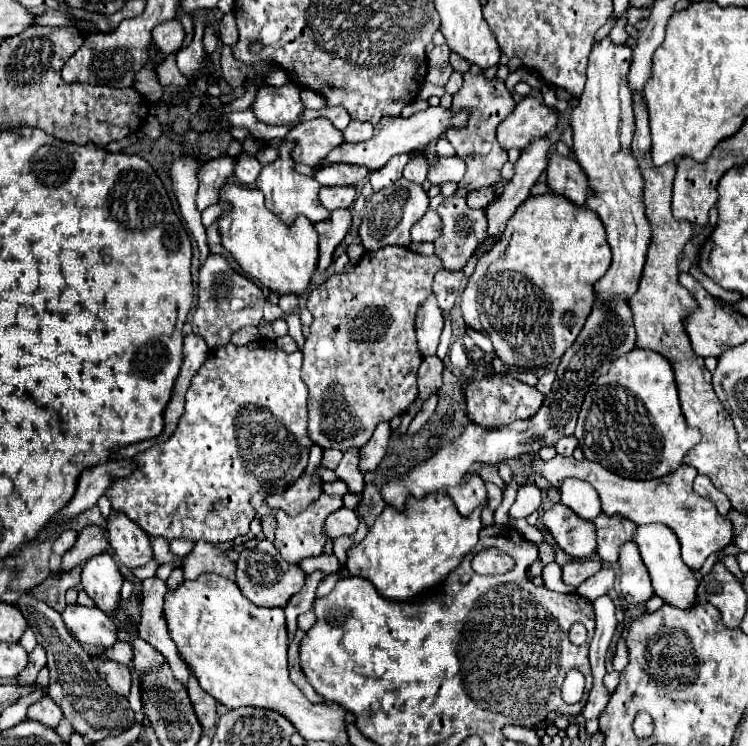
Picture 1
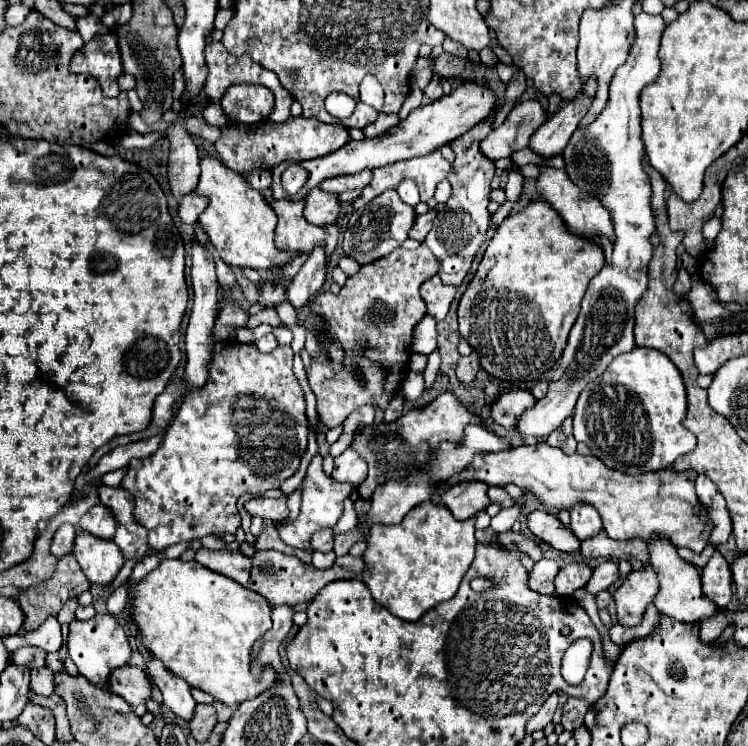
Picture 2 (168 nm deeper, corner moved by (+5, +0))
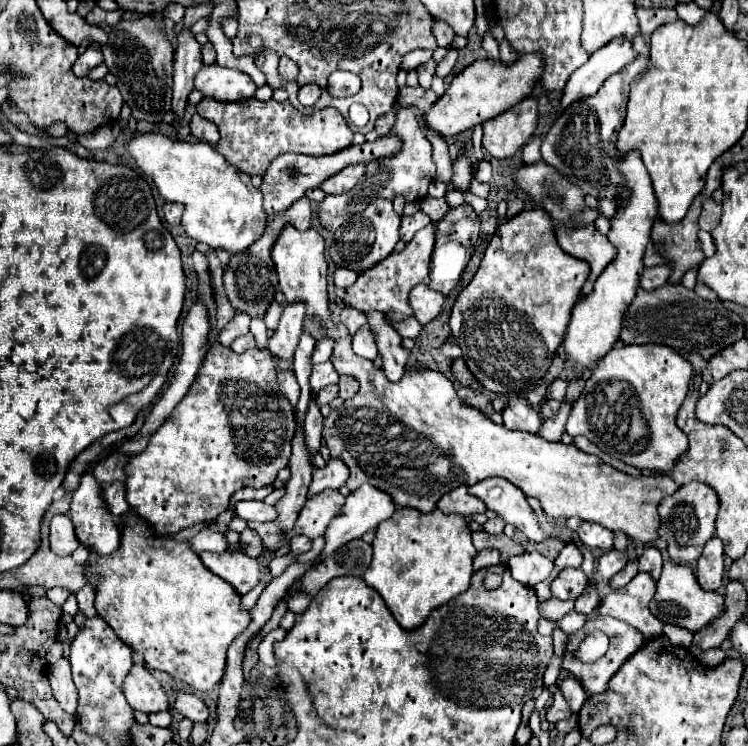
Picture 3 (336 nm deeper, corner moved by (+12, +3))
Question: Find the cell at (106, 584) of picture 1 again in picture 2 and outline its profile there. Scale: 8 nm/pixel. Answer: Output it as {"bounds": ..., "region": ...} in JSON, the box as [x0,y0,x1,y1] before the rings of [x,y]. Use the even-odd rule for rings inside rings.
{"bounds":[73,532,125,586],"region":[[[77,532],[73,556],[91,584],[101,586],[109,586],[125,562],[123,554],[115,548],[115,544],[111,544],[111,540],[91,536],[89,532]]]}

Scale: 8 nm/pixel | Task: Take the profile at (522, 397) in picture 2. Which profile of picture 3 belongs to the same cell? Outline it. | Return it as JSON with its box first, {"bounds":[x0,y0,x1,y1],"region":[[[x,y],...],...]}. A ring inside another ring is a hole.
{"bounds":[502,397,542,433],"region":[[[512,397],[502,409],[502,417],[508,429],[518,429],[528,433],[538,433],[542,425],[538,409],[534,409],[524,397]]]}

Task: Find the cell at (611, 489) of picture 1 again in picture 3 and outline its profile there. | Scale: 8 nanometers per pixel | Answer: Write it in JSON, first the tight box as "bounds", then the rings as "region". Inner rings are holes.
{"bounds":[272,225,678,545],"region":[[[286,225],[276,243],[272,245],[272,261],[276,267],[278,283],[282,293],[286,295],[286,301],[304,301],[308,305],[306,315],[318,315],[322,319],[322,325],[306,323],[312,337],[318,341],[324,337],[332,337],[336,341],[334,353],[330,361],[334,363],[338,373],[354,375],[360,383],[360,391],[348,399],[338,411],[332,411],[324,421],[324,439],[330,449],[332,457],[340,457],[348,469],[350,477],[346,481],[346,487],[350,491],[356,491],[362,483],[370,483],[376,489],[382,489],[390,493],[398,507],[414,507],[422,513],[428,513],[436,507],[436,501],[442,497],[442,493],[466,483],[474,485],[486,477],[504,477],[526,497],[534,497],[540,501],[544,513],[548,517],[580,517],[584,521],[594,521],[610,531],[622,531],[628,539],[632,539],[638,545],[654,543],[660,535],[660,515],[658,515],[658,503],[666,495],[672,495],[678,485],[666,477],[666,475],[640,475],[632,477],[628,473],[622,473],[604,461],[600,461],[596,455],[588,455],[578,451],[574,445],[564,443],[552,443],[546,441],[540,435],[532,435],[526,431],[510,431],[504,425],[496,425],[486,413],[480,409],[464,403],[452,385],[452,381],[442,375],[440,371],[430,369],[412,369],[406,371],[406,375],[398,383],[390,383],[382,369],[376,369],[372,361],[362,359],[354,355],[350,347],[350,335],[346,327],[334,325],[328,315],[328,293],[326,293],[326,277],[328,277],[328,265],[324,259],[324,237],[316,229],[298,231],[294,225]],[[444,459],[450,463],[448,475],[438,475],[438,461]]]}

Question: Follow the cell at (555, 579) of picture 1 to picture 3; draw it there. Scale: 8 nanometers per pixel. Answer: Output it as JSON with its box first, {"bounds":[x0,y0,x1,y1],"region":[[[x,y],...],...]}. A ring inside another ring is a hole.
{"bounds":[508,551,554,587],"region":[[[534,551],[534,553],[524,553],[524,555],[510,557],[508,567],[510,567],[512,577],[516,581],[520,581],[522,585],[534,587],[552,573],[554,565],[552,565],[550,559],[546,559],[544,555]]]}

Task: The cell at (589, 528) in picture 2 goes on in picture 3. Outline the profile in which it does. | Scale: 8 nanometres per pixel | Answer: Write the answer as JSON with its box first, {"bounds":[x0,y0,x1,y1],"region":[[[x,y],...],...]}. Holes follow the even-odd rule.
{"bounds":[576,521,614,549],"region":[[[582,521],[580,529],[576,531],[580,541],[586,545],[586,547],[600,547],[600,549],[612,549],[612,539],[614,539],[614,533],[608,533],[608,529],[596,525],[596,523],[590,523],[590,521]]]}

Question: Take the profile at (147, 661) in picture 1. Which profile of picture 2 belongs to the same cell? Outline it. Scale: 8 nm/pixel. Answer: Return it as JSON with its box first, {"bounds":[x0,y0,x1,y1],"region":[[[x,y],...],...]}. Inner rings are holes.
{"bounds":[147,658,197,722],"region":[[[153,658],[147,662],[147,672],[153,684],[161,690],[163,704],[169,710],[173,710],[179,718],[189,722],[197,706],[195,698],[191,696],[191,686],[187,686],[185,680],[179,680],[179,676],[167,672],[167,668],[163,668],[163,664],[159,664],[159,660]]]}

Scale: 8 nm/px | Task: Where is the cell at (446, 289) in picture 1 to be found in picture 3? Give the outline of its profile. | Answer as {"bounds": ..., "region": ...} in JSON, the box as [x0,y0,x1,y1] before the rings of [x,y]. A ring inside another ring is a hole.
{"bounds":[410,285,446,325],"region":[[[416,285],[410,293],[410,305],[414,309],[414,317],[422,325],[426,325],[428,321],[432,321],[442,311],[444,299],[446,299],[444,293],[436,293],[426,285]]]}

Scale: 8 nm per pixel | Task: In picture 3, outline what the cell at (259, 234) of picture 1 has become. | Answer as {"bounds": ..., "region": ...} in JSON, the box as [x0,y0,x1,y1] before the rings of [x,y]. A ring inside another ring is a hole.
{"bounds":[126,133,266,255],"region":[[[160,133],[136,135],[126,143],[126,149],[136,159],[138,167],[152,177],[160,195],[166,201],[186,207],[182,225],[194,241],[206,243],[210,249],[224,249],[230,255],[246,251],[266,229],[266,213],[262,209],[262,193],[246,173],[228,165],[210,143],[168,139]]]}

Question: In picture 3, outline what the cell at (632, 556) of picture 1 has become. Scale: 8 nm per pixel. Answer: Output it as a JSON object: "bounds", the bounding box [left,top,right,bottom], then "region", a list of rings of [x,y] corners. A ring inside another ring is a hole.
{"bounds":[600,573,662,639],"region":[[[638,573],[626,587],[610,593],[612,603],[602,603],[600,615],[612,615],[638,629],[646,639],[654,639],[662,633],[662,623],[648,609],[654,589],[654,579],[648,573]]]}

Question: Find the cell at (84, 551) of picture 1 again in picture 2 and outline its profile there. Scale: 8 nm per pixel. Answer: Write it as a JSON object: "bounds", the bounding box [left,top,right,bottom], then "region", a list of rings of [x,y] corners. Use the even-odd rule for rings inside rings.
{"bounds":[79,504,115,540],"region":[[[95,504],[79,522],[81,530],[91,532],[99,538],[111,540],[111,536],[115,536],[115,516],[111,516],[111,512],[107,512],[107,508],[103,508],[103,504]]]}

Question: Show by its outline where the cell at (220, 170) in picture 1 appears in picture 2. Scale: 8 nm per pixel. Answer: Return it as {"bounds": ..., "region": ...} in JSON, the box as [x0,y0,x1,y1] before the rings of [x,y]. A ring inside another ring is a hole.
{"bounds":[177,194,207,224],"region":[[[187,194],[187,196],[183,196],[183,198],[179,200],[177,214],[179,214],[179,218],[181,218],[183,224],[195,224],[197,218],[199,218],[199,214],[201,214],[205,208],[207,208],[207,200],[205,200],[205,198],[195,196],[195,194],[193,194],[193,196]]]}

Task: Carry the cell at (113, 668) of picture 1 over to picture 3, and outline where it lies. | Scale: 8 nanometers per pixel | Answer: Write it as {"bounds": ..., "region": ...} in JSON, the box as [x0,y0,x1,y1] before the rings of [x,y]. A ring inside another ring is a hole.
{"bounds":[122,665,168,713],"region":[[[132,665],[130,673],[122,683],[122,693],[132,709],[138,709],[144,713],[168,709],[166,693],[162,691],[160,683],[152,677],[152,673],[146,667]]]}

